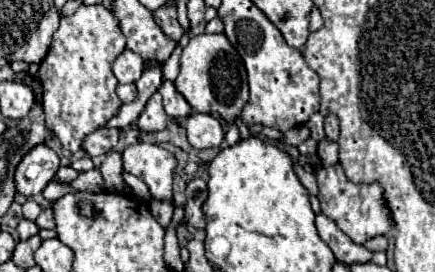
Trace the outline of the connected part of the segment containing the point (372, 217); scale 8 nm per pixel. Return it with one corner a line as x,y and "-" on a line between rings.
340,163
330,169
318,169
316,181
320,189
320,207
326,217
330,217
338,229
342,229
354,243
364,243
370,237
384,235
392,229
392,219
388,215
388,207
384,207
382,191
378,183
372,185
356,185
346,179

